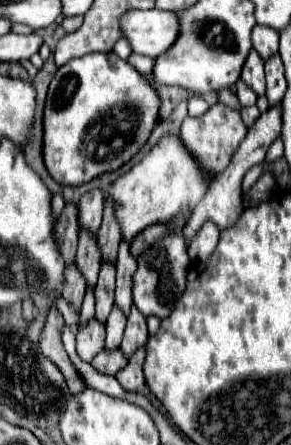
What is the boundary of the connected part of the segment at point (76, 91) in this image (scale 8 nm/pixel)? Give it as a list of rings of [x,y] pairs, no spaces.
[[[90,53],[64,63],[48,89],[44,107],[44,163],[48,173],[60,185],[82,185],[102,173],[116,171],[128,163],[148,141],[154,125],[158,123],[160,97],[156,89],[116,53]]]

